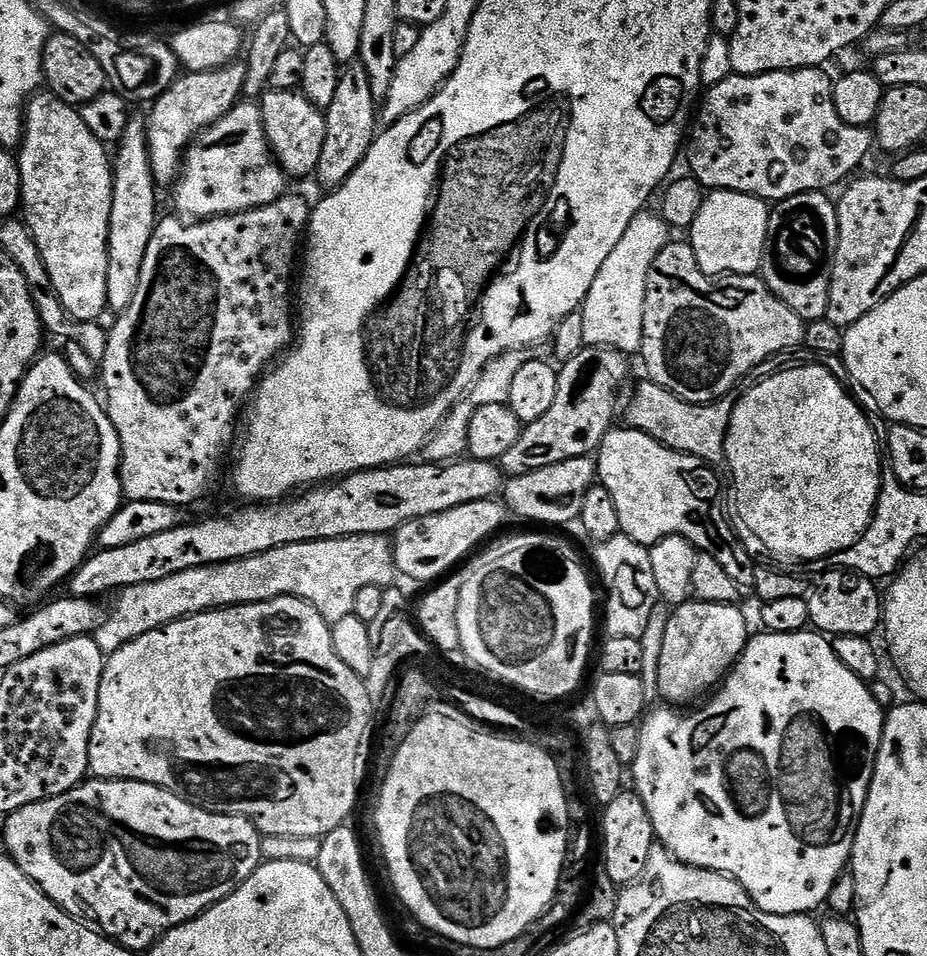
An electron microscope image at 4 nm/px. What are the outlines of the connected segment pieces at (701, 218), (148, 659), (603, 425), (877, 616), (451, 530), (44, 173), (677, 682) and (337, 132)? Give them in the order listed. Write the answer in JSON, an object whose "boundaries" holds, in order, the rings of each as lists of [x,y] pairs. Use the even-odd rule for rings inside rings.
{"boundaries":[[[[709,191],[690,229],[690,243],[700,270],[713,278],[757,275],[764,263],[769,215],[769,201],[759,196],[745,192]]],[[[279,596],[273,600],[258,602],[257,604],[233,604],[226,608],[199,612],[193,616],[170,622],[158,630],[150,630],[146,634],[142,634],[142,638],[134,638],[129,644],[122,646],[122,650],[111,653],[105,659],[102,682],[98,690],[98,714],[94,722],[94,730],[90,734],[88,771],[98,780],[137,780],[143,784],[155,782],[174,795],[188,800],[194,806],[205,808],[208,812],[220,812],[223,816],[241,816],[242,819],[249,820],[261,837],[323,838],[329,836],[335,828],[345,827],[347,820],[344,819],[356,808],[356,791],[360,788],[360,751],[363,750],[364,739],[367,738],[368,731],[372,728],[372,696],[368,693],[368,688],[364,684],[367,684],[365,677],[354,674],[354,670],[350,670],[350,666],[346,666],[346,662],[342,662],[342,658],[338,658],[332,641],[332,625],[324,621],[322,614],[318,614],[318,610],[314,610],[314,606],[310,606],[310,602],[300,600],[296,596]]],[[[585,346],[568,361],[561,363],[558,368],[558,394],[554,394],[554,403],[550,405],[550,410],[546,410],[546,414],[542,414],[538,422],[530,422],[521,427],[518,442],[514,442],[514,446],[510,446],[506,454],[502,454],[498,461],[499,467],[509,477],[513,477],[538,470],[542,466],[554,466],[554,462],[592,456],[599,449],[604,435],[614,427],[615,420],[612,419],[616,416],[616,395],[628,376],[628,360],[625,353],[613,348]]],[[[836,568],[828,572],[816,584],[816,589],[807,593],[810,624],[815,631],[829,637],[867,636],[882,624],[882,592],[869,576],[860,576],[854,570],[843,572]]],[[[493,498],[454,506],[454,510],[442,510],[442,514],[430,514],[406,522],[391,537],[397,573],[408,580],[432,580],[428,582],[447,577],[459,560],[471,554],[472,548],[490,539],[503,526],[504,516],[505,505]]],[[[44,90],[27,101],[18,159],[21,172],[22,220],[42,254],[42,262],[45,263],[52,283],[51,290],[59,298],[61,306],[74,319],[99,321],[100,315],[108,308],[106,262],[112,201],[112,165],[109,149],[101,140],[94,138],[94,134],[90,134],[86,122],[82,122],[79,111],[73,105],[62,102],[57,96]]],[[[689,602],[671,609],[672,617],[668,620],[668,625],[664,628],[664,637],[660,640],[660,661],[656,664],[656,684],[660,687],[660,692],[665,696],[667,703],[672,706],[684,706],[680,704],[688,704],[691,700],[696,700],[699,696],[707,697],[723,681],[736,666],[737,660],[740,659],[744,652],[745,646],[748,645],[750,639],[750,631],[748,632],[748,620],[739,612],[736,604],[701,604],[699,602]]],[[[353,62],[341,71],[334,102],[330,102],[324,112],[324,121],[326,142],[322,145],[322,158],[318,158],[314,176],[315,179],[320,179],[324,190],[335,190],[343,186],[350,174],[354,174],[354,170],[364,161],[378,135],[378,102],[370,90],[366,66]]]]}

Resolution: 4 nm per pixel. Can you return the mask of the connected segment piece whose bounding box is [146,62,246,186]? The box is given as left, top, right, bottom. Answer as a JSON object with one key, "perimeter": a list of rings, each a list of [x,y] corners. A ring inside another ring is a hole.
{"perimeter":[[[233,62],[223,68],[212,68],[209,72],[185,71],[151,105],[152,113],[146,116],[148,133],[148,157],[152,176],[157,185],[175,185],[184,162],[188,145],[214,122],[221,120],[231,108],[236,107],[244,91],[246,67]]]}

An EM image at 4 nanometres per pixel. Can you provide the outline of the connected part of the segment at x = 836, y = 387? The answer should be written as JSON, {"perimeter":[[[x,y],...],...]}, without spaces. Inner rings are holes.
{"perimeter":[[[823,363],[804,364],[801,368],[784,368],[765,380],[760,380],[744,397],[732,406],[732,417],[724,443],[726,468],[732,471],[732,492],[736,495],[735,519],[745,524],[760,539],[760,544],[776,556],[789,556],[792,560],[824,560],[827,556],[836,556],[839,552],[853,549],[860,536],[868,529],[880,501],[880,490],[883,484],[884,460],[882,446],[878,444],[878,434],[873,430],[868,416],[857,406],[847,387],[826,370]],[[820,416],[836,416],[836,424],[816,422]]]}

